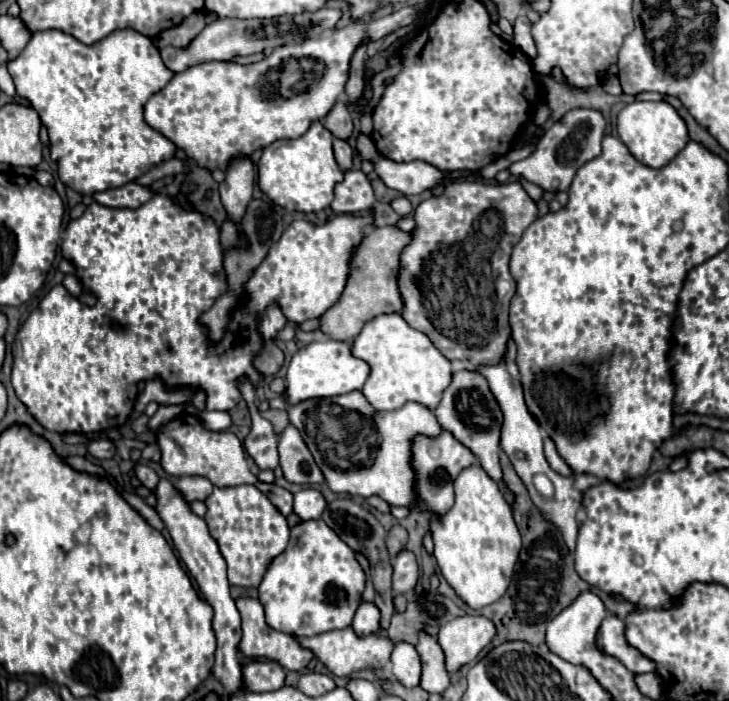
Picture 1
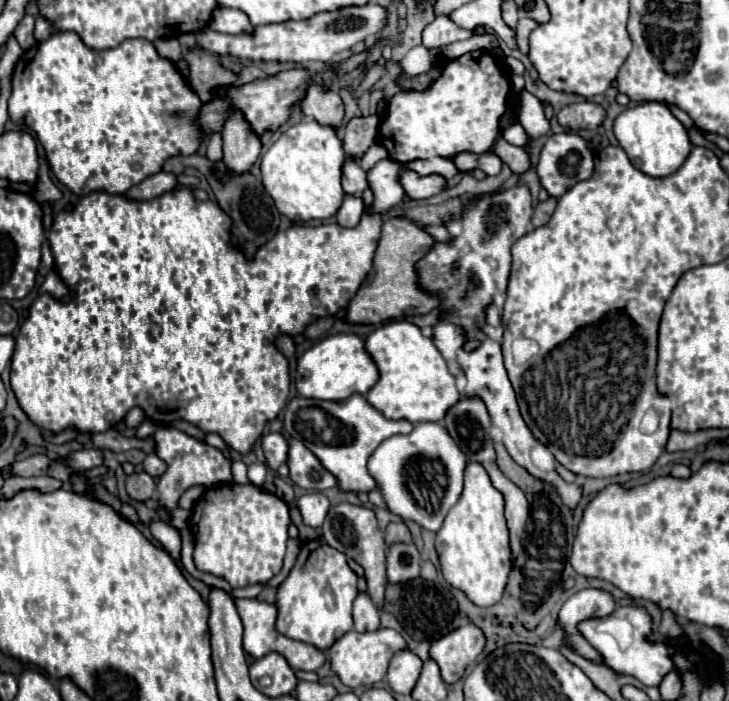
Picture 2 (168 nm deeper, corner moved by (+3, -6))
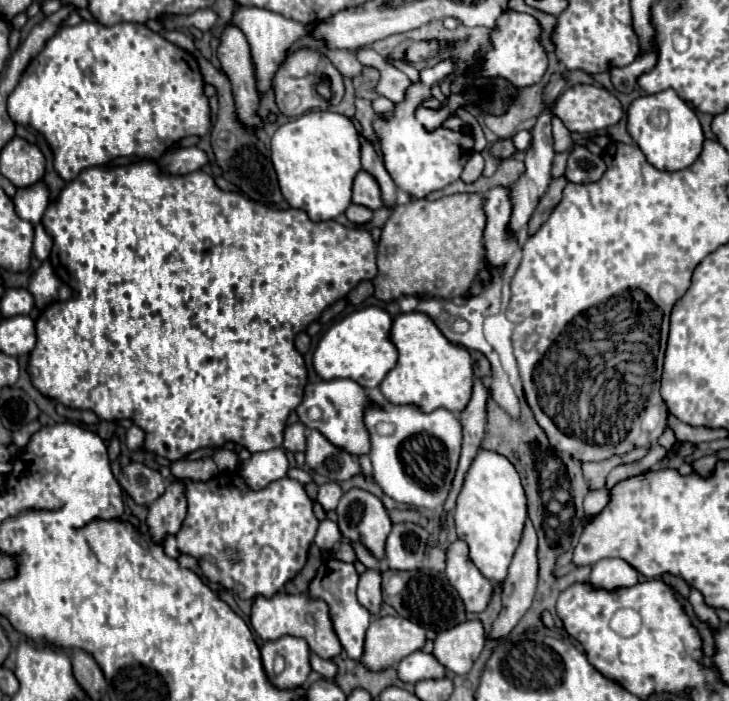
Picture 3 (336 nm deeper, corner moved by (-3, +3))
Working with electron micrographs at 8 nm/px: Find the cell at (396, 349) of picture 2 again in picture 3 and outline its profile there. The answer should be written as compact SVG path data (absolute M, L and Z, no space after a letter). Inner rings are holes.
M422 312L398 314L392 322L390 340L398 350L398 362L380 384L380 392L388 402L412 404L422 412L432 412L436 408L460 412L468 404L474 386L470 354L466 348L450 344L432 318Z

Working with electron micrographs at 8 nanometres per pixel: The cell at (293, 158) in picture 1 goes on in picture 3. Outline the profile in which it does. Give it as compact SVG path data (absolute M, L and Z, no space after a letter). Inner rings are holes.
M306 112L296 120L282 124L272 136L272 164L278 176L282 196L292 208L298 208L310 216L310 220L332 220L340 216L352 202L352 180L362 168L360 164L360 136L348 116L336 112Z

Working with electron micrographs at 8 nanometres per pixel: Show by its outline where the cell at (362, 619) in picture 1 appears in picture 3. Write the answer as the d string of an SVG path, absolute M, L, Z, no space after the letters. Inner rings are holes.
M368 570L360 576L358 582L358 602L372 614L376 616L382 606L382 592L380 592L380 572L378 570Z

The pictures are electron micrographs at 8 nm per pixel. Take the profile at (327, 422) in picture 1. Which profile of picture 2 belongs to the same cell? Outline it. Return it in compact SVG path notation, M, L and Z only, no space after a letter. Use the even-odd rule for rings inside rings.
M352 395L344 401L318 401L306 397L294 397L284 411L284 429L290 437L302 441L320 463L338 479L344 491L376 489L376 481L368 473L368 457L388 437L398 433L410 433L414 429L408 421L386 419L374 409L362 395Z

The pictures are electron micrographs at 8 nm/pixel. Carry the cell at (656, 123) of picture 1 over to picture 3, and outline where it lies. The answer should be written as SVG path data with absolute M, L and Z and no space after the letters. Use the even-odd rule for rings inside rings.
M664 90L651 96L636 98L626 112L626 128L634 142L644 152L646 160L658 170L684 170L700 154L704 134L696 118L696 112L678 98L674 90Z

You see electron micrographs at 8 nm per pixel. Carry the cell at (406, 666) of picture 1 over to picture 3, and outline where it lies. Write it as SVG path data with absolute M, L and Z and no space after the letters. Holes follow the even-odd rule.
M422 650L406 656L398 664L398 678L408 684L416 684L426 678L442 678L446 676L446 668L432 656Z

